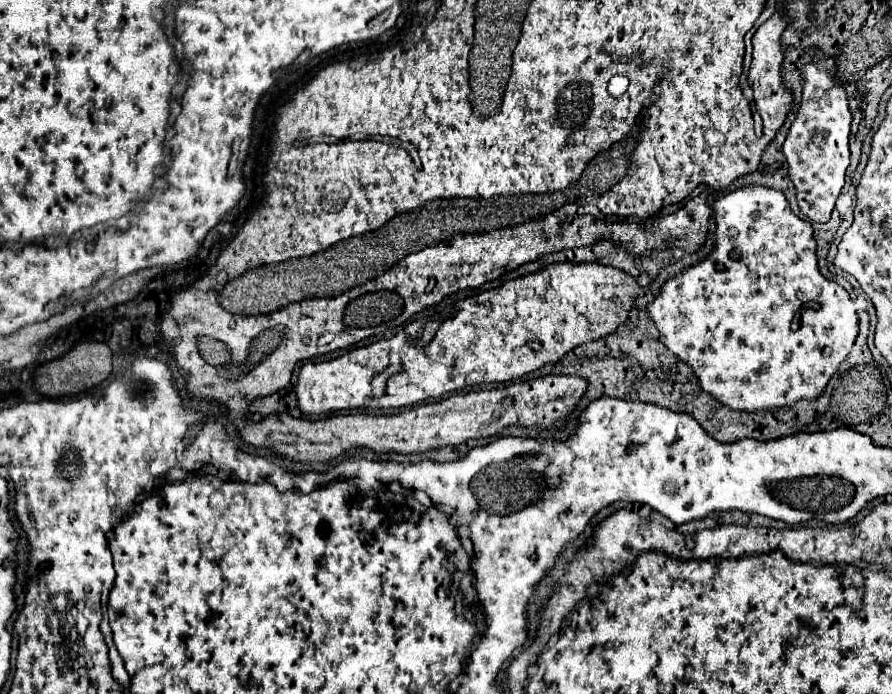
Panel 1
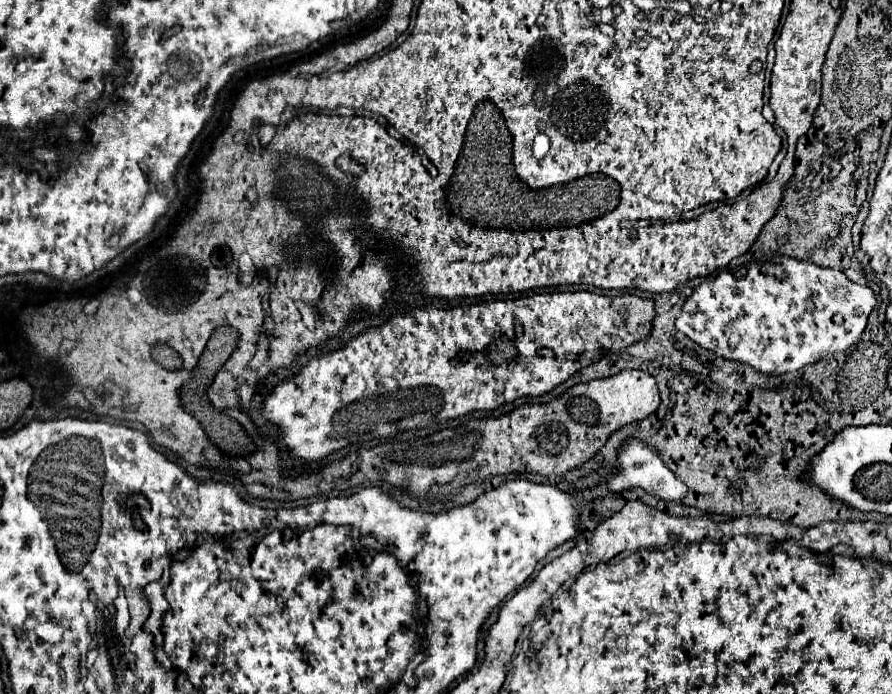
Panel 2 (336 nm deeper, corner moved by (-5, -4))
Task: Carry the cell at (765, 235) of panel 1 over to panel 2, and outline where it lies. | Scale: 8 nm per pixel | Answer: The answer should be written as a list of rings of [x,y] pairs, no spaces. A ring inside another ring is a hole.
[[[777,255],[777,259],[785,271],[781,279],[775,275],[763,275],[758,264],[750,264],[747,274],[741,279],[721,273],[713,281],[703,281],[685,301],[675,323],[677,329],[703,349],[729,361],[747,363],[755,371],[767,375],[801,371],[807,365],[835,359],[855,345],[865,331],[871,309],[875,307],[875,293],[865,285],[849,281],[839,269],[819,267],[811,261],[799,261],[789,255]]]

